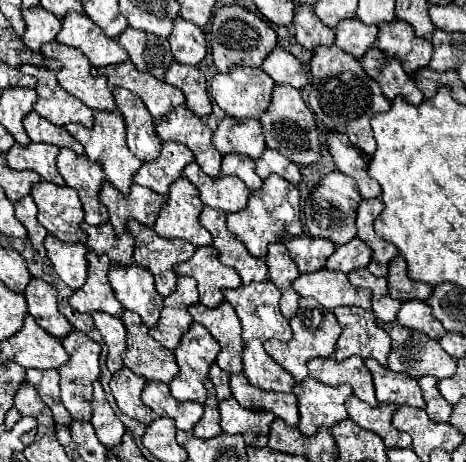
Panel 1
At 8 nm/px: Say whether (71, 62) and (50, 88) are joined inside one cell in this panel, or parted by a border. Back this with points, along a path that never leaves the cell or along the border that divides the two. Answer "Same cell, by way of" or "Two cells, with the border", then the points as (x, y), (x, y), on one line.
Two cells, with the border (57, 69), (58, 83), (60, 83), (61, 88), (64, 88), (72, 97), (76, 97), (77, 100), (82, 101), (84, 105), (87, 105), (95, 112)

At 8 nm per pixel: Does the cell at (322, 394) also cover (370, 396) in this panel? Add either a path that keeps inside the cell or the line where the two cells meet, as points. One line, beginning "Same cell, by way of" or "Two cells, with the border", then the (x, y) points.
Two cells, with the border (309, 376), (312, 377), (312, 379), (315, 379), (317, 382), (325, 383), (326, 385), (351, 385), (353, 389), (353, 394)

